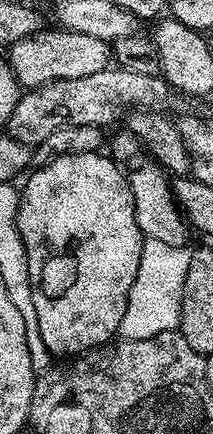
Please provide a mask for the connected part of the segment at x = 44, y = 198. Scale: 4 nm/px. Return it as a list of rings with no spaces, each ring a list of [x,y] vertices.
[[[103,152],[62,155],[56,157],[49,165],[33,168],[27,174],[28,182],[22,185],[16,222],[18,231],[22,235],[22,243],[26,247],[26,259],[30,267],[30,283],[34,295],[34,311],[38,315],[38,331],[42,334],[42,343],[46,345],[46,351],[53,358],[71,359],[81,353],[88,353],[99,345],[109,344],[119,334],[122,315],[126,315],[126,303],[130,295],[130,287],[134,287],[134,275],[138,275],[138,263],[142,259],[145,238],[134,215],[134,195],[130,191],[130,183],[125,170],[122,171],[119,168],[123,169],[111,156]]]

